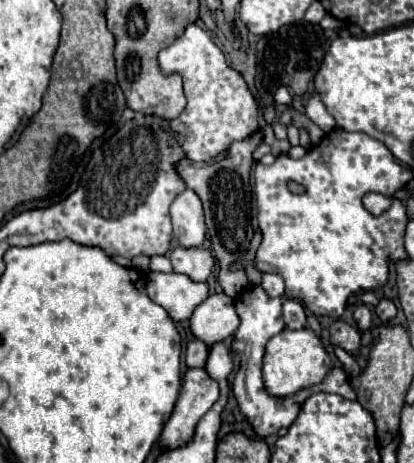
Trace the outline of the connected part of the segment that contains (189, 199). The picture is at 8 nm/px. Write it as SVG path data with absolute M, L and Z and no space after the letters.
M192 189L182 191L172 207L170 217L174 225L174 235L184 247L198 247L206 239L206 223L204 223L204 209L200 205L200 197L192 193Z

